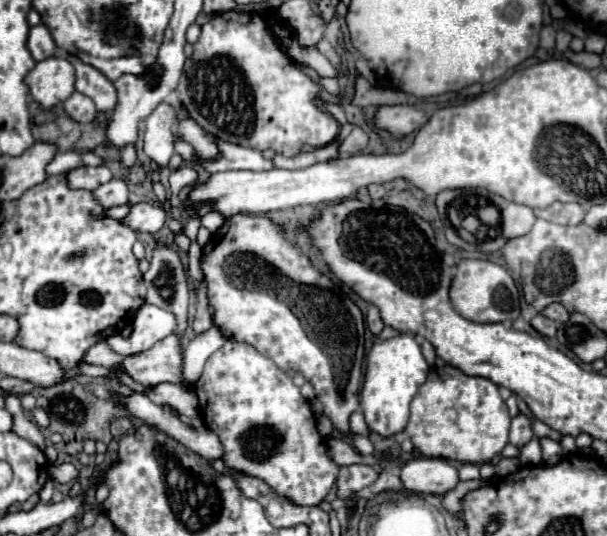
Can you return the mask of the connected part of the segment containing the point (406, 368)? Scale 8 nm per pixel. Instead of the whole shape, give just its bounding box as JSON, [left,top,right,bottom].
[360,334,428,436]

